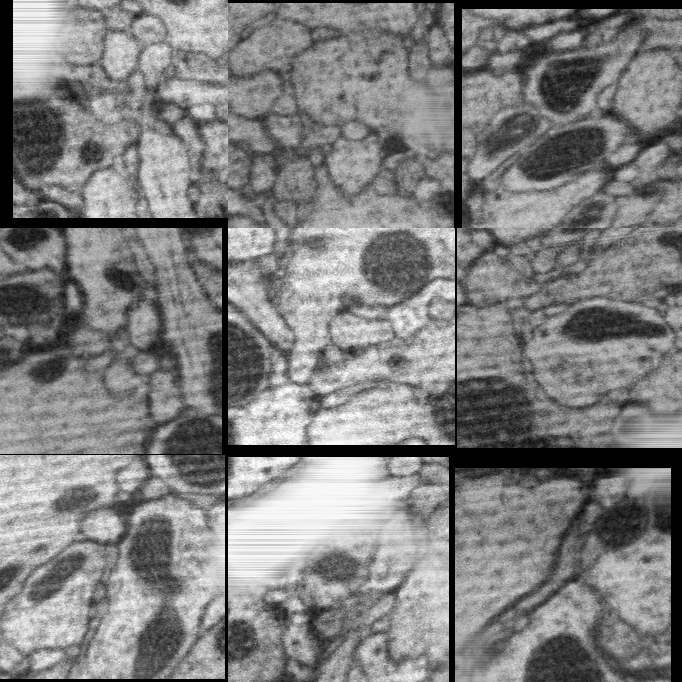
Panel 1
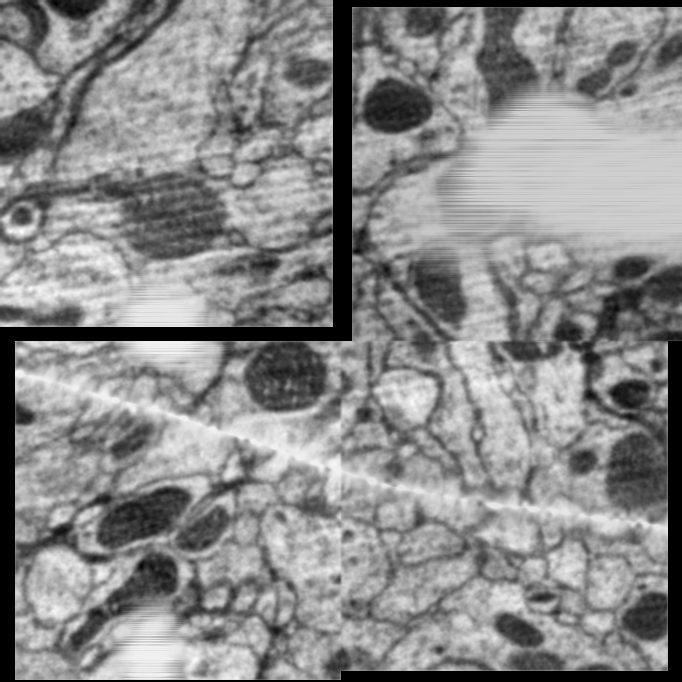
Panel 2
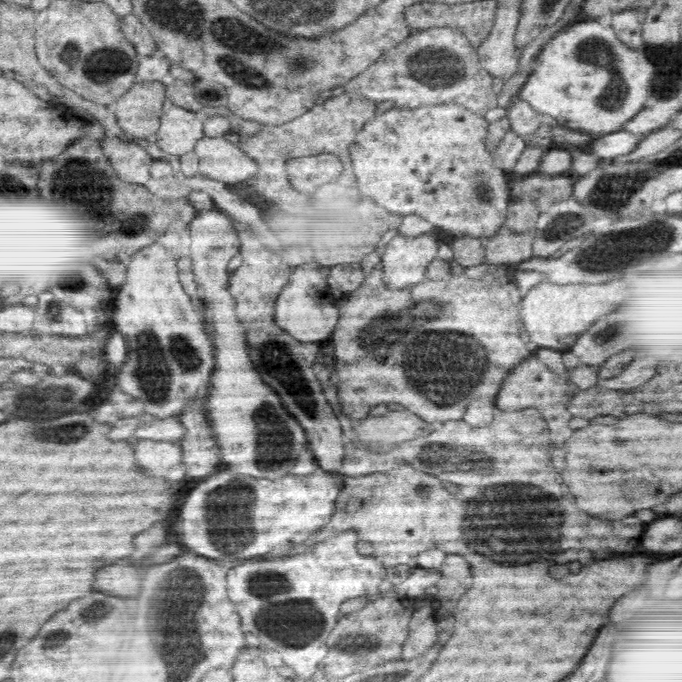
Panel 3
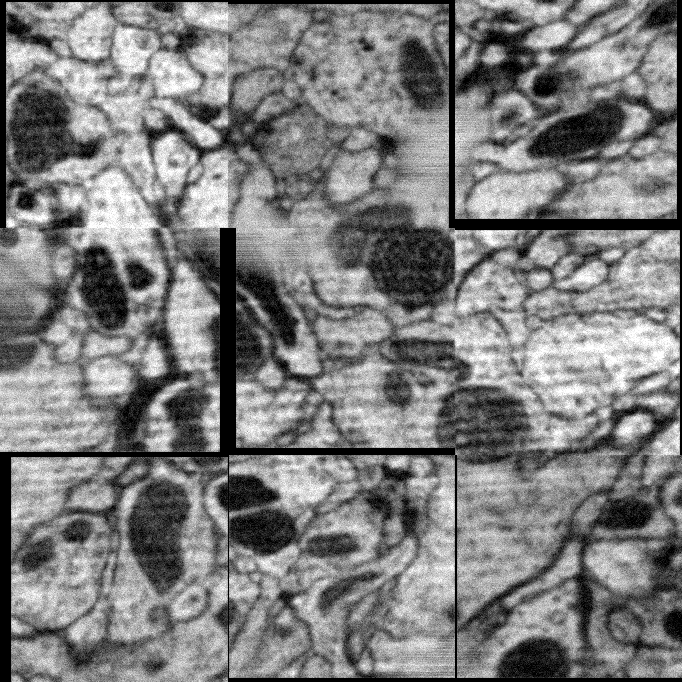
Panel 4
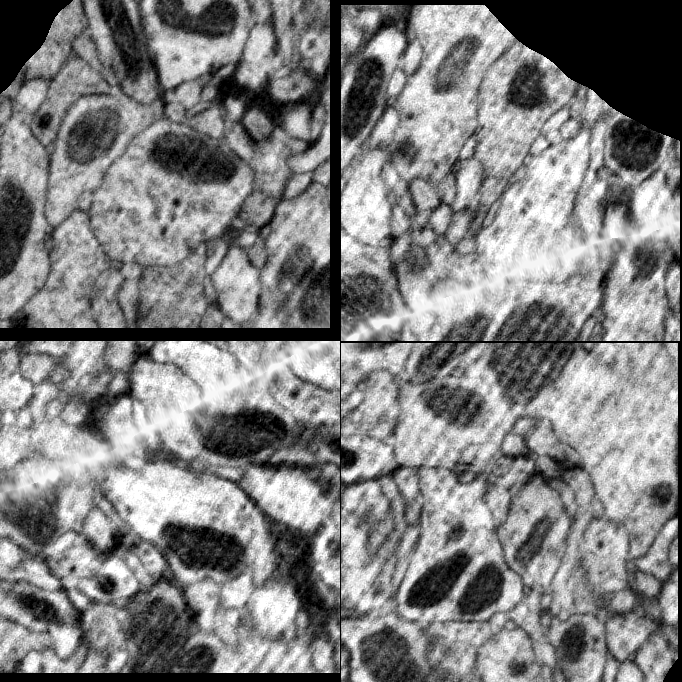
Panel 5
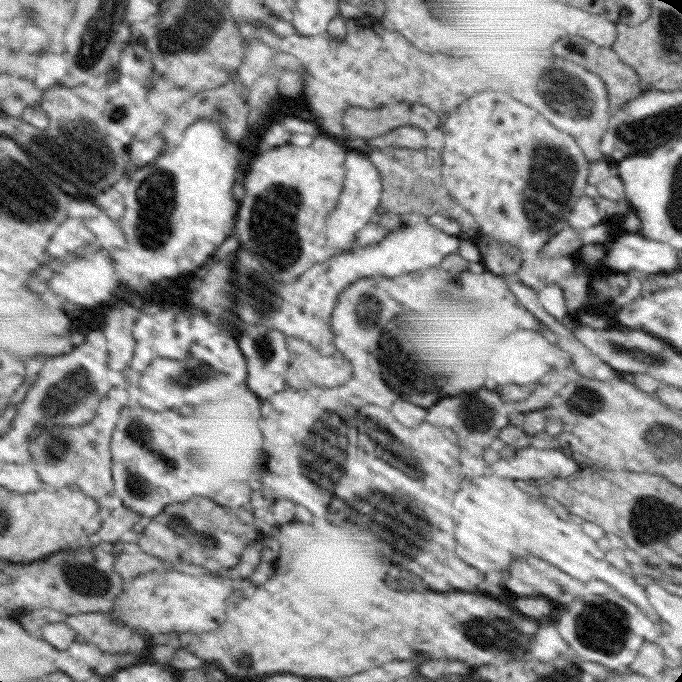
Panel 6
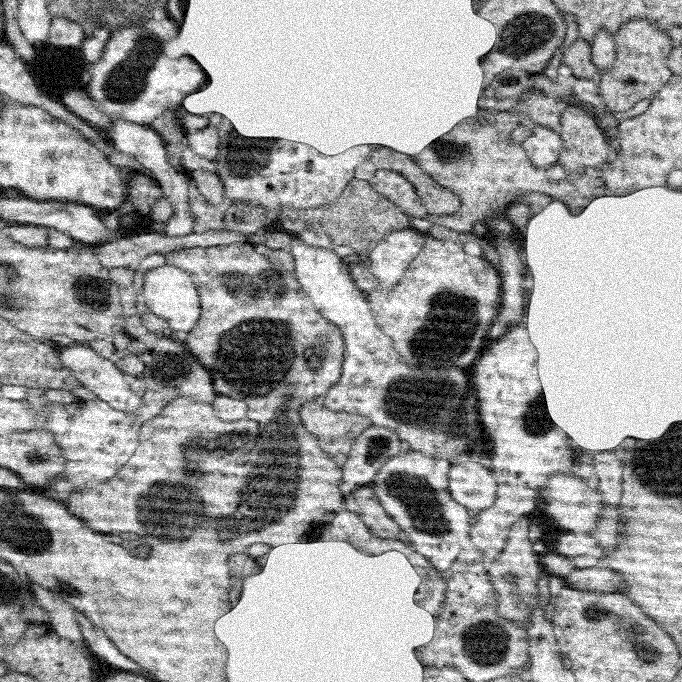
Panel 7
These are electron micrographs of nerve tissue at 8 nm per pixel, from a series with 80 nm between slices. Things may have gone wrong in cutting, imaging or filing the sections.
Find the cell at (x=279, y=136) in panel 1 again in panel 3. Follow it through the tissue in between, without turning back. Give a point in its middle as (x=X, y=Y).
(x=332, y=197)

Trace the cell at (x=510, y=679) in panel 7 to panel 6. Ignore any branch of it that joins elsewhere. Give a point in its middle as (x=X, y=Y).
(x=25, y=479)

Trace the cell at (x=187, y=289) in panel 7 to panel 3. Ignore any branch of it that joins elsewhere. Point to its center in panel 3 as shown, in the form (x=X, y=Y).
(x=551, y=312)

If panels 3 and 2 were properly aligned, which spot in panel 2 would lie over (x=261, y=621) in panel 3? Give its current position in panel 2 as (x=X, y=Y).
(x=426, y=103)

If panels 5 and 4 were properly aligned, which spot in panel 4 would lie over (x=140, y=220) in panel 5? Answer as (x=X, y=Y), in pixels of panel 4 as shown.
(x=336, y=64)

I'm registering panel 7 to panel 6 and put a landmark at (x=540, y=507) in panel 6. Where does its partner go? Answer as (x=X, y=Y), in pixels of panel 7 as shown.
(x=64, y=404)

